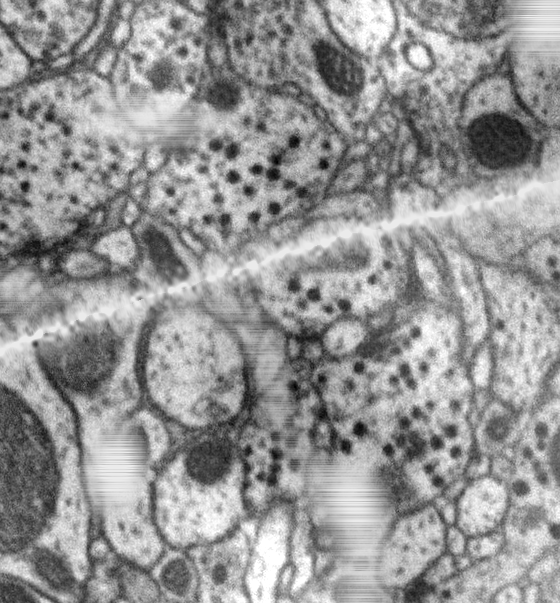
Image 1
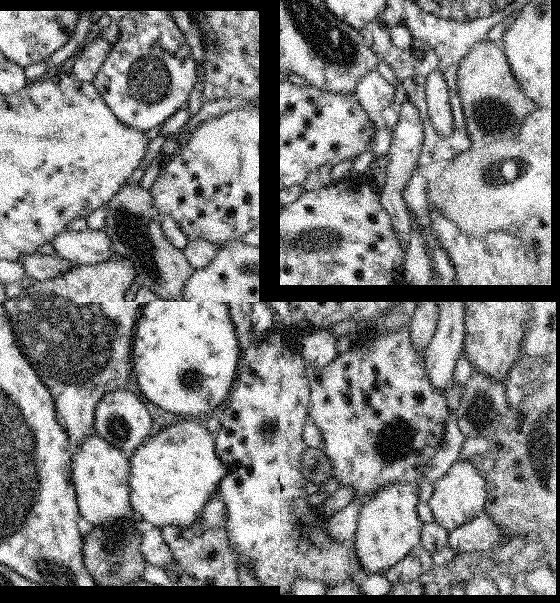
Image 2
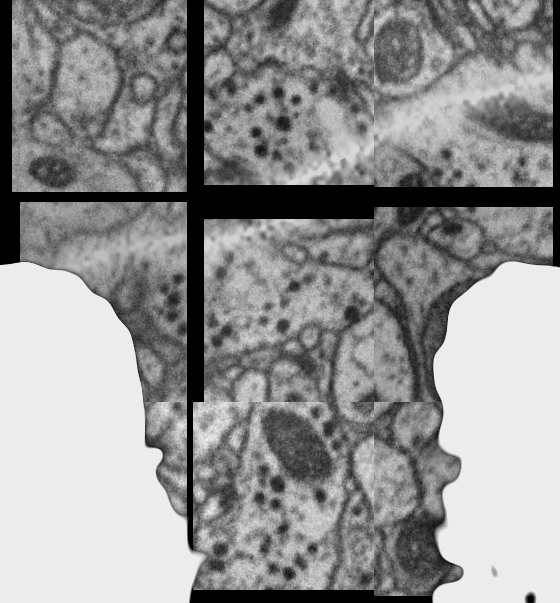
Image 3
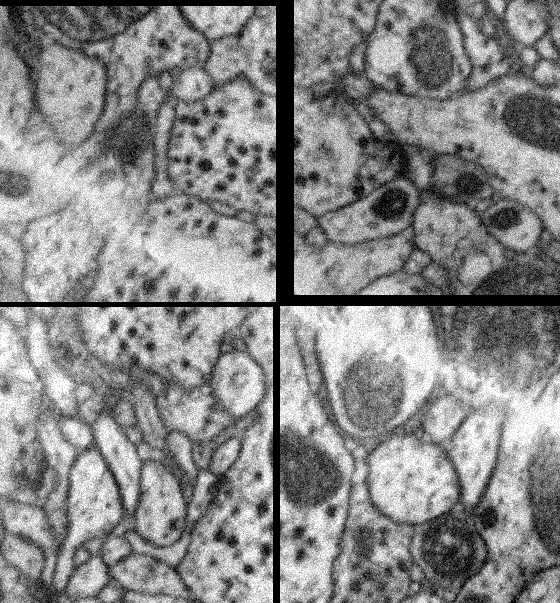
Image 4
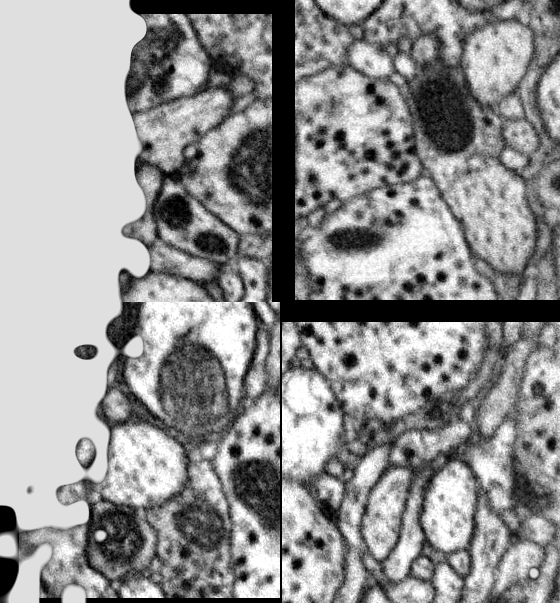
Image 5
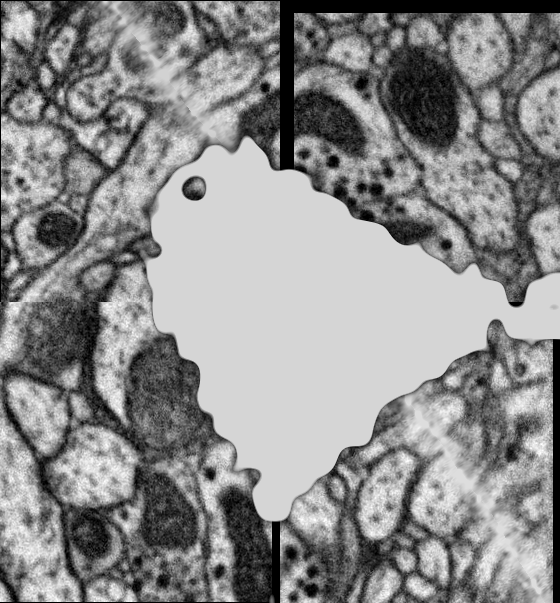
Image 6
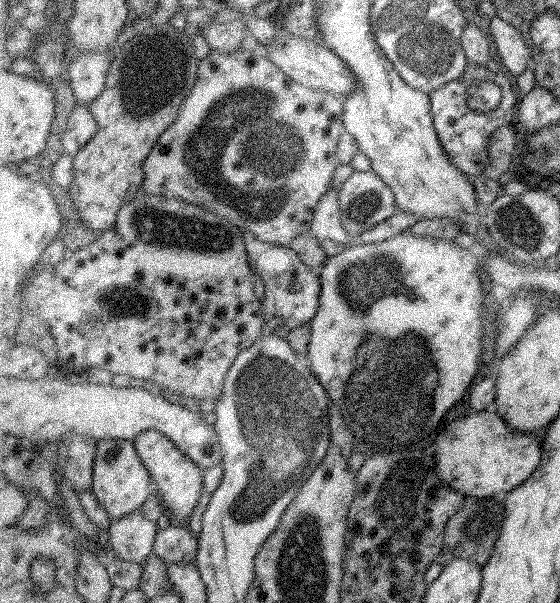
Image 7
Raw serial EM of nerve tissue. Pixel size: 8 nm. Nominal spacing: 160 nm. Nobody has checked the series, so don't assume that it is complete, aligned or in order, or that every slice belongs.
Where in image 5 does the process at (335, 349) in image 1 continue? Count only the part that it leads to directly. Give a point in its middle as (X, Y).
(308, 420)

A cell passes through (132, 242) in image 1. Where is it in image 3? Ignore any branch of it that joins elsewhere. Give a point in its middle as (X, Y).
(461, 240)

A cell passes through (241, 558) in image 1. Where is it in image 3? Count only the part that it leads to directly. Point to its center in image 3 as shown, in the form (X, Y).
(371, 564)

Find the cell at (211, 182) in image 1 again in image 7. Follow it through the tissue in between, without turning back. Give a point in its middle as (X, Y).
(248, 144)

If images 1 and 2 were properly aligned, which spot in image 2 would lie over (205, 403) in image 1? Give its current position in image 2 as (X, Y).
(194, 390)

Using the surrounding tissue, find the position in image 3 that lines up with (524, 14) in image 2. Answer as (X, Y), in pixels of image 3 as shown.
(47, 18)

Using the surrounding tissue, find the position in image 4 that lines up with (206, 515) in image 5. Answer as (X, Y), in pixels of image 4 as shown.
(364, 520)

